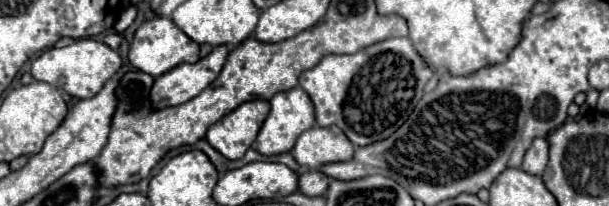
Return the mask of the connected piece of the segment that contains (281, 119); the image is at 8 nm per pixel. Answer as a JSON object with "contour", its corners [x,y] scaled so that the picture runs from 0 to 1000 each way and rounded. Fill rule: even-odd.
{"contour":[[[484,422],[478,442],[468,442],[468,451],[455,451],[448,481],[445,481],[445,539],[422,655],[422,684],[419,684],[419,723],[429,733],[429,752],[458,752],[458,743],[475,743],[488,684],[488,665],[511,626],[517,607],[517,529],[514,529],[514,500],[507,481],[507,461],[494,432],[494,422]]]}

